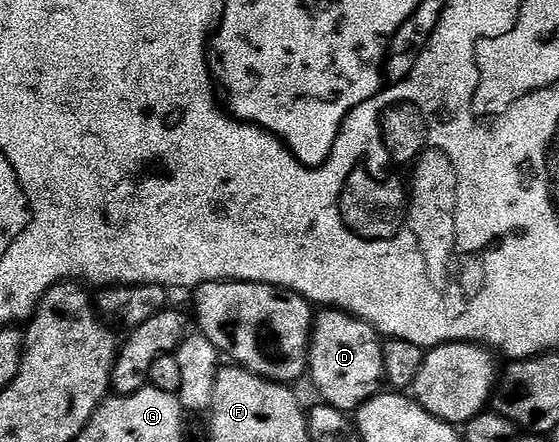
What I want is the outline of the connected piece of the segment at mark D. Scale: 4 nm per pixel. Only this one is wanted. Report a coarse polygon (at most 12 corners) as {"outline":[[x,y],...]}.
{"outline":[[347,311],[313,318],[308,375],[355,413],[385,382],[380,332]]}

